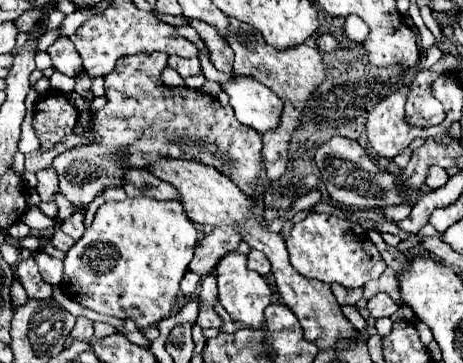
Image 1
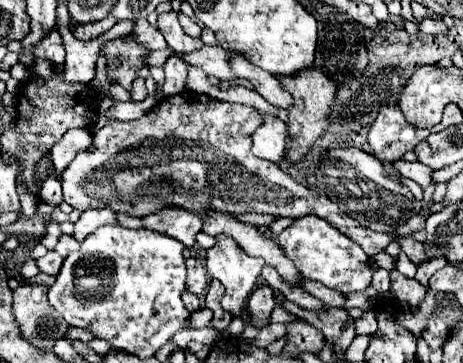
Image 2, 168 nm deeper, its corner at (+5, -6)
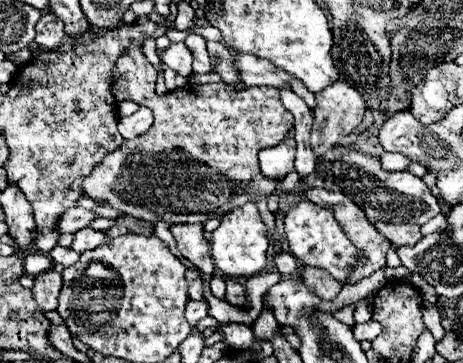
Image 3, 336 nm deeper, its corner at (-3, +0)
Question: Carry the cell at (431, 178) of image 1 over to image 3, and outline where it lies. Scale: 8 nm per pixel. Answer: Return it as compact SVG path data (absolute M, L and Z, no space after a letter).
M382 154L380 156L380 166L386 168L388 172L394 172L394 170L406 170L406 166L410 164L408 158L400 156L400 154Z

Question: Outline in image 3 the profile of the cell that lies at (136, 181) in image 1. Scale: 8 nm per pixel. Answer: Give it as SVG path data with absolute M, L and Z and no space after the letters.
M172 224L170 232L178 242L178 250L206 276L214 274L210 242L204 238L202 224Z

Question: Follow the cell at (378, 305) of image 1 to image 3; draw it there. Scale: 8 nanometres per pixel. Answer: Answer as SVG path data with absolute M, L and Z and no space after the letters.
M370 320L370 322L366 322L366 324L356 324L356 326L354 326L354 336L356 336L358 342L362 342L362 340L372 340L372 338L376 338L380 332L382 332L382 326L380 326L378 322L374 322L374 320Z

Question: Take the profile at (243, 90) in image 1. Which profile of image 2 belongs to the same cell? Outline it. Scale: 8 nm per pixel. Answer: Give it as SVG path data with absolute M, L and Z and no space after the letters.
M258 112L264 120L256 132L252 132L252 154L270 162L280 162L284 158L286 144L286 124L270 114Z

